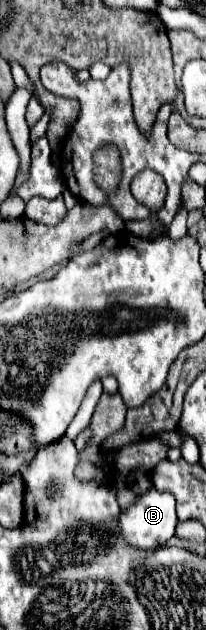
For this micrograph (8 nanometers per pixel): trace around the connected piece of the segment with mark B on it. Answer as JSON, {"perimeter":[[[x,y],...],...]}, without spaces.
{"perimeter":[[[150,487],[138,501],[124,509],[118,527],[130,545],[140,549],[156,549],[164,545],[176,529],[176,501],[172,493],[160,493]]]}

